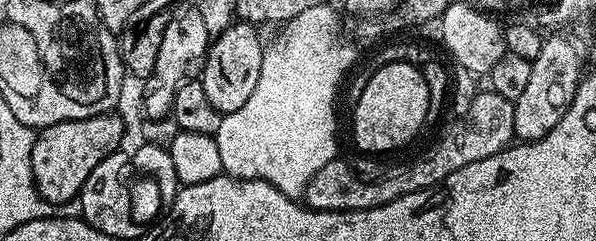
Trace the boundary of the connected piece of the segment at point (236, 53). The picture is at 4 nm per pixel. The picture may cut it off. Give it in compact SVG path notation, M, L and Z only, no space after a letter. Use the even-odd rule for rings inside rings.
M235 21L208 46L201 60L201 82L205 97L209 97L209 105L213 105L213 109L223 116L241 109L241 105L249 101L253 89L257 89L257 77L261 77L261 61L265 50L264 44L259 44L259 31L258 26L246 21Z

